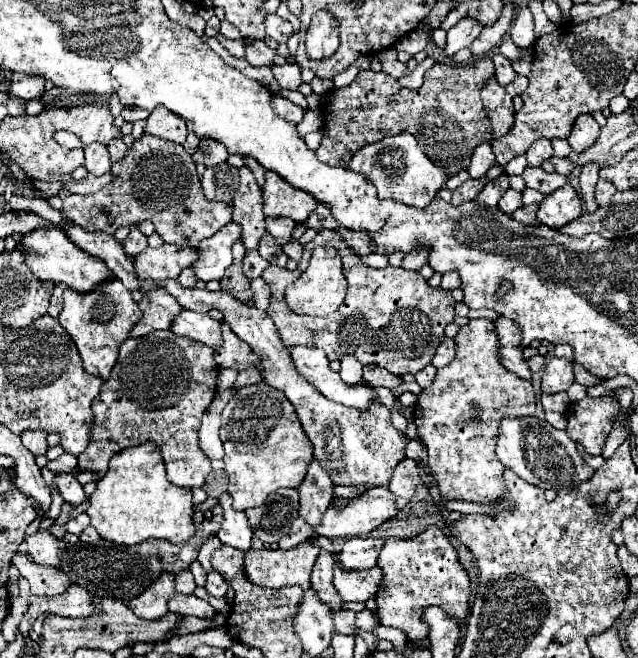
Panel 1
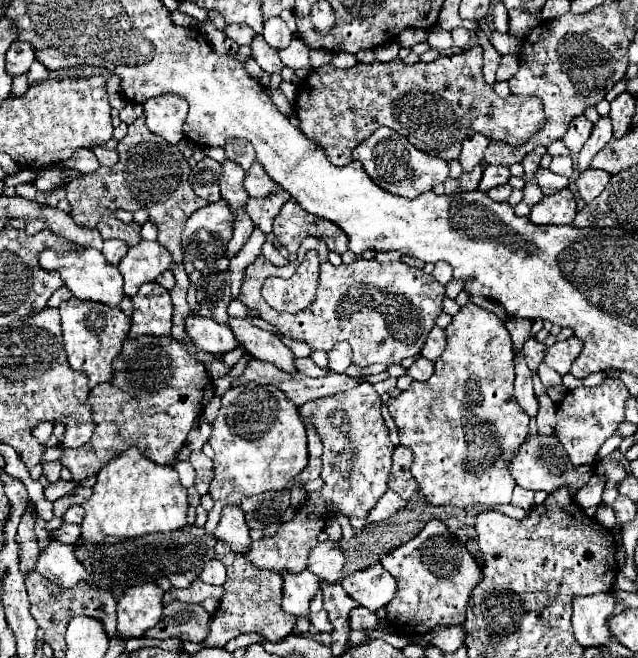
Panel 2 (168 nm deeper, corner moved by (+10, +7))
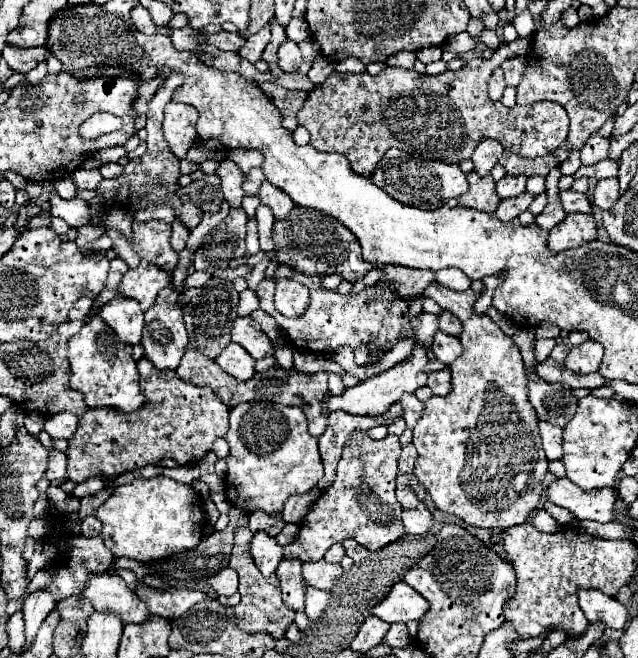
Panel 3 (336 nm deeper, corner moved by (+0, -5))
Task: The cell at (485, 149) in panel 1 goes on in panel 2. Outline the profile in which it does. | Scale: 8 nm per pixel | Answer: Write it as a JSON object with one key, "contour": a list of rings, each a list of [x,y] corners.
{"contour":[[[471,134],[463,140],[463,150],[461,150],[461,156],[459,156],[459,162],[463,166],[465,172],[469,172],[471,168],[475,168],[477,164],[483,162],[483,152],[487,148],[491,140],[483,134]]]}

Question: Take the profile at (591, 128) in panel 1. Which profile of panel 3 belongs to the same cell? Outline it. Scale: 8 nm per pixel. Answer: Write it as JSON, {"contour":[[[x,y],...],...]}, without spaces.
{"contour":[[[593,134],[581,150],[581,162],[585,166],[591,166],[591,164],[597,164],[597,162],[609,158],[609,142],[611,142],[609,138]]]}

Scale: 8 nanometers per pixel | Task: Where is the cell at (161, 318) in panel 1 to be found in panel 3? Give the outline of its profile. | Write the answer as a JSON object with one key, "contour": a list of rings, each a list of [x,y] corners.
{"contour":[[[153,304],[145,312],[141,344],[155,368],[175,370],[189,344],[181,306]]]}

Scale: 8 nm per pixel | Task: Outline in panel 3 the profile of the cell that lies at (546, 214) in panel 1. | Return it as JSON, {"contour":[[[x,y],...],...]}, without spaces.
{"contour":[[[567,214],[567,218],[549,230],[549,250],[553,254],[597,240],[597,224],[591,214]]]}

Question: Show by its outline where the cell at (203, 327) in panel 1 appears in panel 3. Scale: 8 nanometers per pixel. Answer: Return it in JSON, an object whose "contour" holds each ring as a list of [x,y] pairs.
{"contour":[[[231,342],[215,362],[237,380],[251,380],[255,376],[255,360],[251,360],[251,356],[235,342]]]}

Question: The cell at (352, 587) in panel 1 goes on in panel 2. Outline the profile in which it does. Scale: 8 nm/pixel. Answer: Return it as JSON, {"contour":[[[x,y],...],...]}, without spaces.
{"contour":[[[377,562],[365,570],[357,570],[351,576],[345,576],[341,580],[341,586],[355,602],[359,602],[367,610],[375,612],[375,610],[383,608],[395,596],[397,582]]]}

